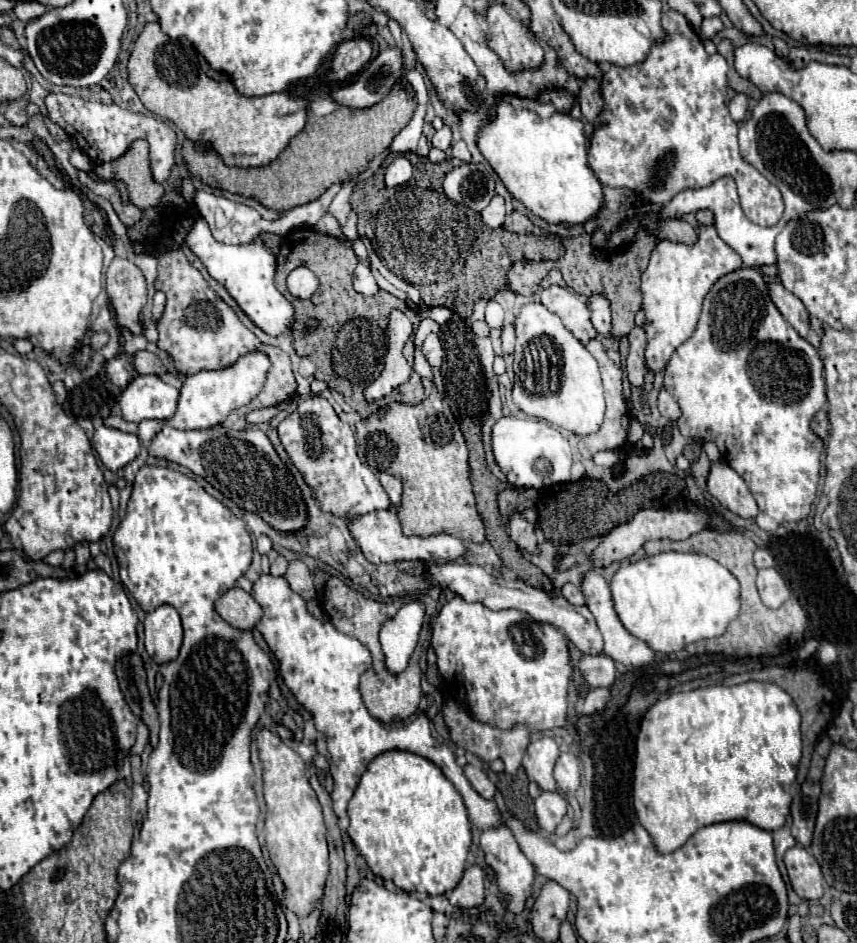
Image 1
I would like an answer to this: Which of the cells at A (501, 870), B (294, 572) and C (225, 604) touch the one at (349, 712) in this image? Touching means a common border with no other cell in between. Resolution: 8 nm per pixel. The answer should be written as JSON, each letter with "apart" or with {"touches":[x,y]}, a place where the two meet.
{"A":{"touches":[490,826]},"B":{"touches":[294,590]},"C":{"touches":[259,606]}}

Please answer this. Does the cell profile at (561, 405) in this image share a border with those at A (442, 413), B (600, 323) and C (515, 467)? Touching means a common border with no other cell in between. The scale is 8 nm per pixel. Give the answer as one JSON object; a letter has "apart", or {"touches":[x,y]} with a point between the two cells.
{"A":"apart","B":"apart","C":{"touches":[547,422]}}

